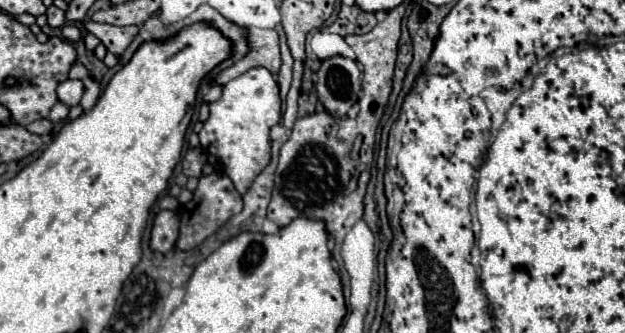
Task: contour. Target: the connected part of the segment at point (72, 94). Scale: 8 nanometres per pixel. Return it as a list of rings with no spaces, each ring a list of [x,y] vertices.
[[[73,79],[63,81],[63,83],[57,87],[57,95],[59,95],[59,101],[65,103],[67,107],[79,105],[79,99],[81,99],[81,95],[83,95],[83,81],[73,81]]]

